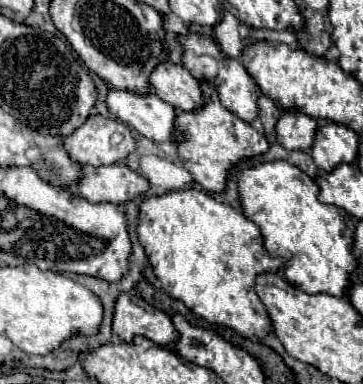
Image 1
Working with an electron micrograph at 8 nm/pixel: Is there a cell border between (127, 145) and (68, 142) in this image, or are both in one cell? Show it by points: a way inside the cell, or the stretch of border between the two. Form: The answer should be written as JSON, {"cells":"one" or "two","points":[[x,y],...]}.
{"cells":"one","points":[[105,155],[92,151],[76,151]]}

